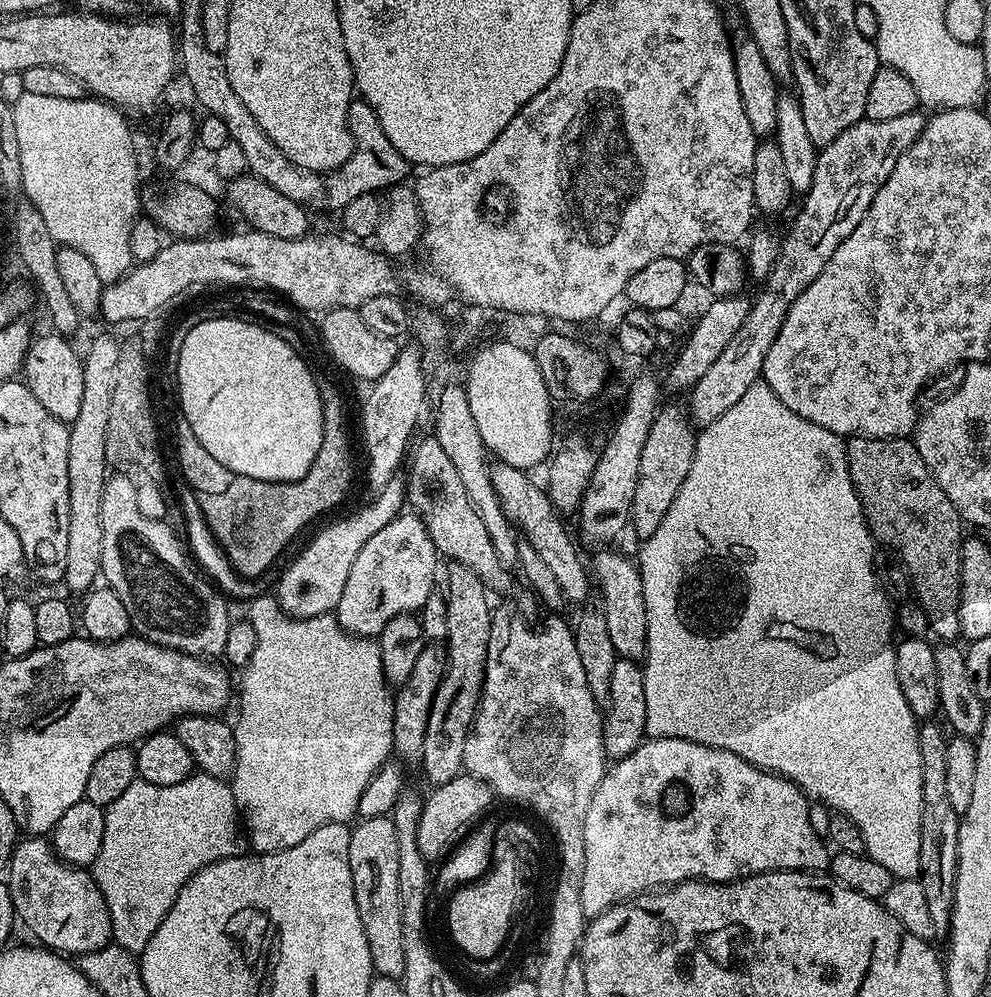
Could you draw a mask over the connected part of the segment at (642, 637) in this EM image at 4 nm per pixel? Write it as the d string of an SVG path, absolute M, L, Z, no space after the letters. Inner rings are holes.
M600 550L590 568L594 580L600 583L602 607L606 614L606 630L610 630L610 642L614 642L617 657L625 660L639 661L645 655L648 647L648 631L646 630L646 602L642 594L642 578L640 569L632 564L620 552ZM604 599L604 600L603 600Z

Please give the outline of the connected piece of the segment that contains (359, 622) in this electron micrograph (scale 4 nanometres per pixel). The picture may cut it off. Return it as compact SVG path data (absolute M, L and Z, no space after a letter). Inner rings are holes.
M395 516L358 550L342 598L334 609L336 621L353 636L376 638L392 618L419 613L434 590L436 560L436 547L419 516Z

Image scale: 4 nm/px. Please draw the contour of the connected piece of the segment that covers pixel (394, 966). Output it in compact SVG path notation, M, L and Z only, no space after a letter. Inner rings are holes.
M391 815L361 819L352 828L350 838L350 874L354 878L354 902L358 902L358 918L366 930L366 942L370 946L373 969L379 975L400 978L406 966L406 949L402 946L402 914L398 894L398 830L394 830Z

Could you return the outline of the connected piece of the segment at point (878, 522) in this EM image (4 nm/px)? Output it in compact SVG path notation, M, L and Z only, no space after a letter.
M853 436L847 441L846 447L848 450L848 469L850 470L850 478L852 479L852 481L854 482L854 486L856 487L856 493L858 494L858 498L860 499L860 505L862 506L862 510L864 511L864 517L866 518L866 522L868 523L868 529L872 531L873 541L875 541L877 545L883 546L885 549L895 552L896 555L900 557L901 562L903 562L904 564L904 569L906 569L908 572L908 583L910 585L911 595L914 597L915 603L919 604L920 608L925 611L931 635L936 635L937 637L935 639L940 642L955 641L957 637L960 636L960 619L958 618L958 606L960 605L960 545L962 543L962 535L960 536L960 527L962 527L962 521L958 514L958 510L954 506L954 502L950 502L950 498L946 498L946 494L942 490L942 486L938 486L938 482L934 478L934 474L930 474L930 470L926 466L926 462L922 462L922 454L918 454L915 443L913 443L911 439L897 438L895 440L883 440L882 438L866 438L865 436Z

